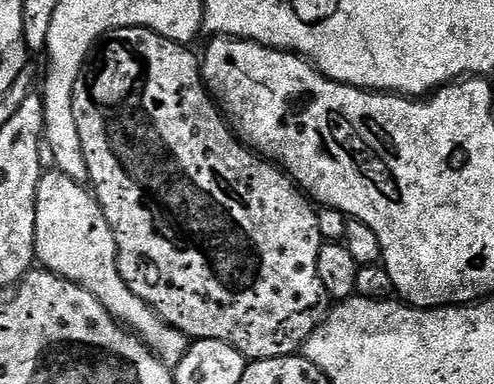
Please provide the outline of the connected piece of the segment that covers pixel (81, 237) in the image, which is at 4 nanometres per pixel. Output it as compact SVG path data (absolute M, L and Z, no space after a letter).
M50 168L45 171L36 188L36 240L34 257L37 265L44 270L51 270L69 282L80 284L123 327L129 328L138 335L147 348L158 355L166 366L175 368L184 357L188 339L176 328L169 326L157 312L150 307L120 276L118 267L118 249L116 236L100 208L98 199L83 183L64 176L64 172Z

